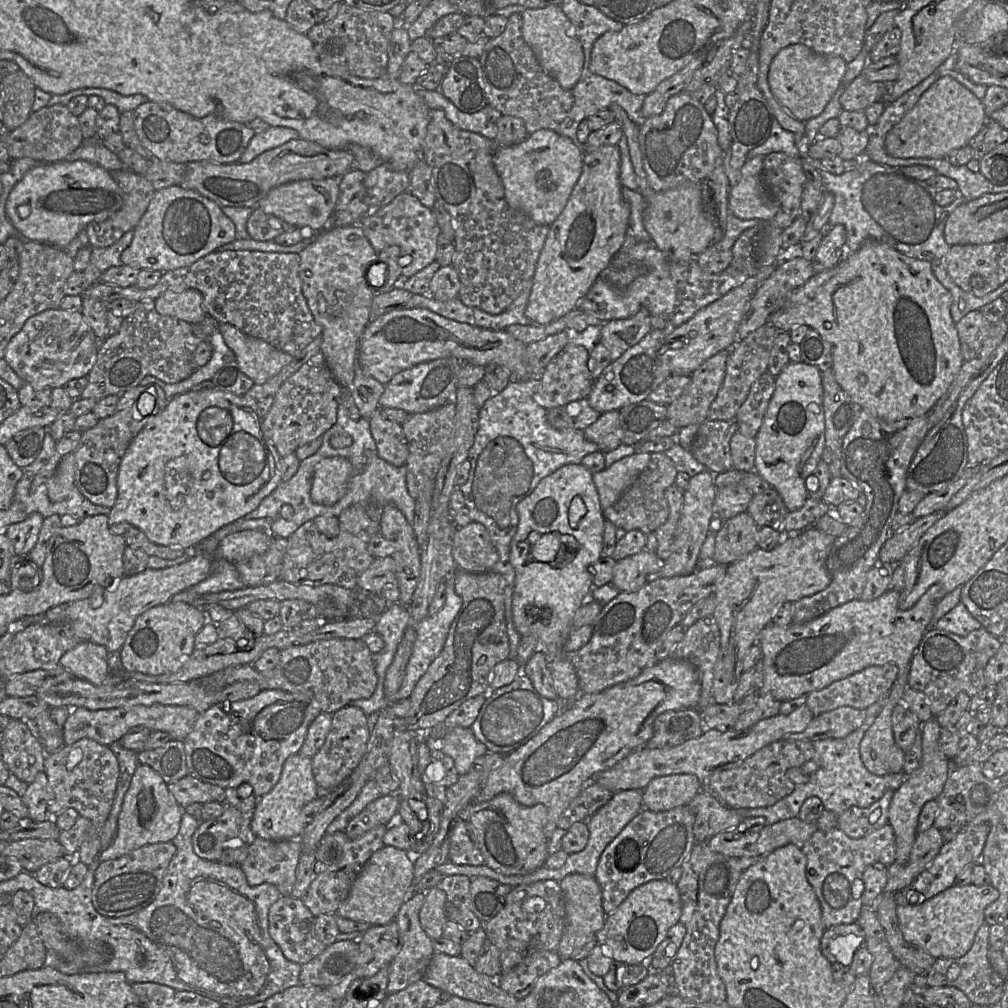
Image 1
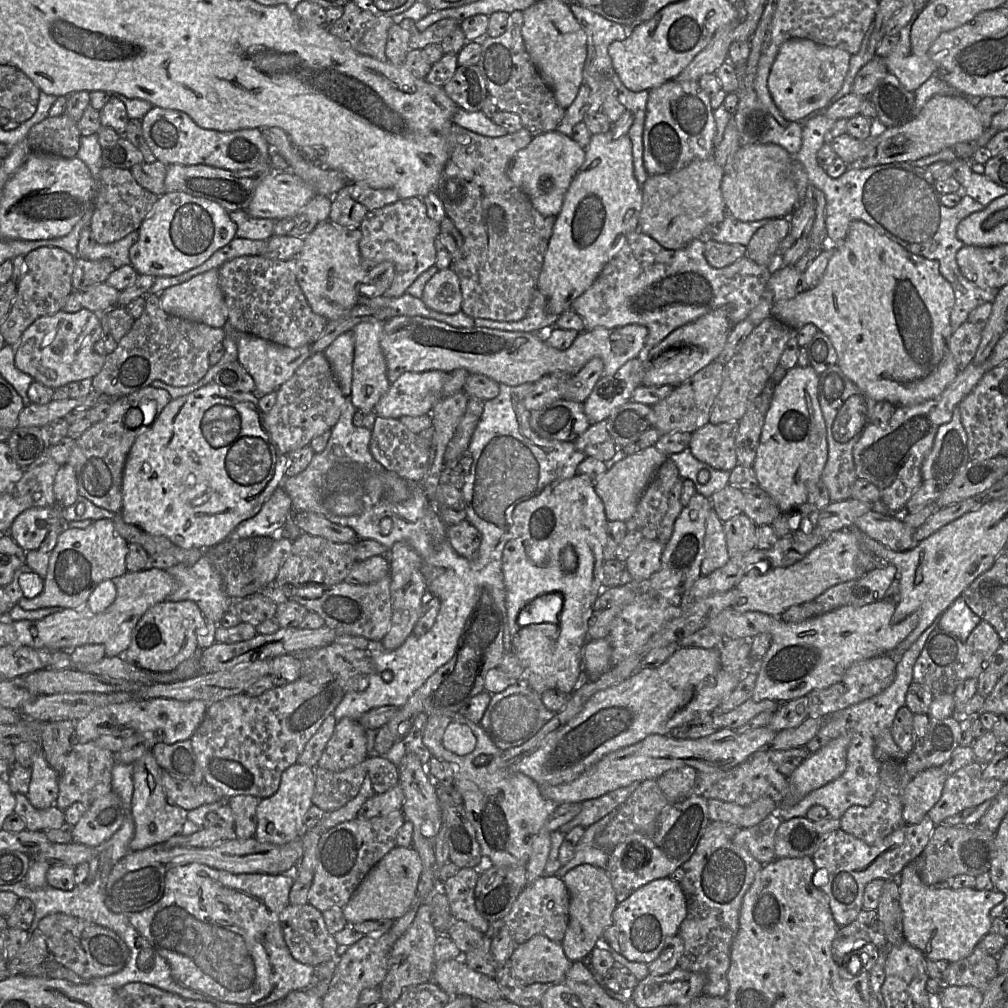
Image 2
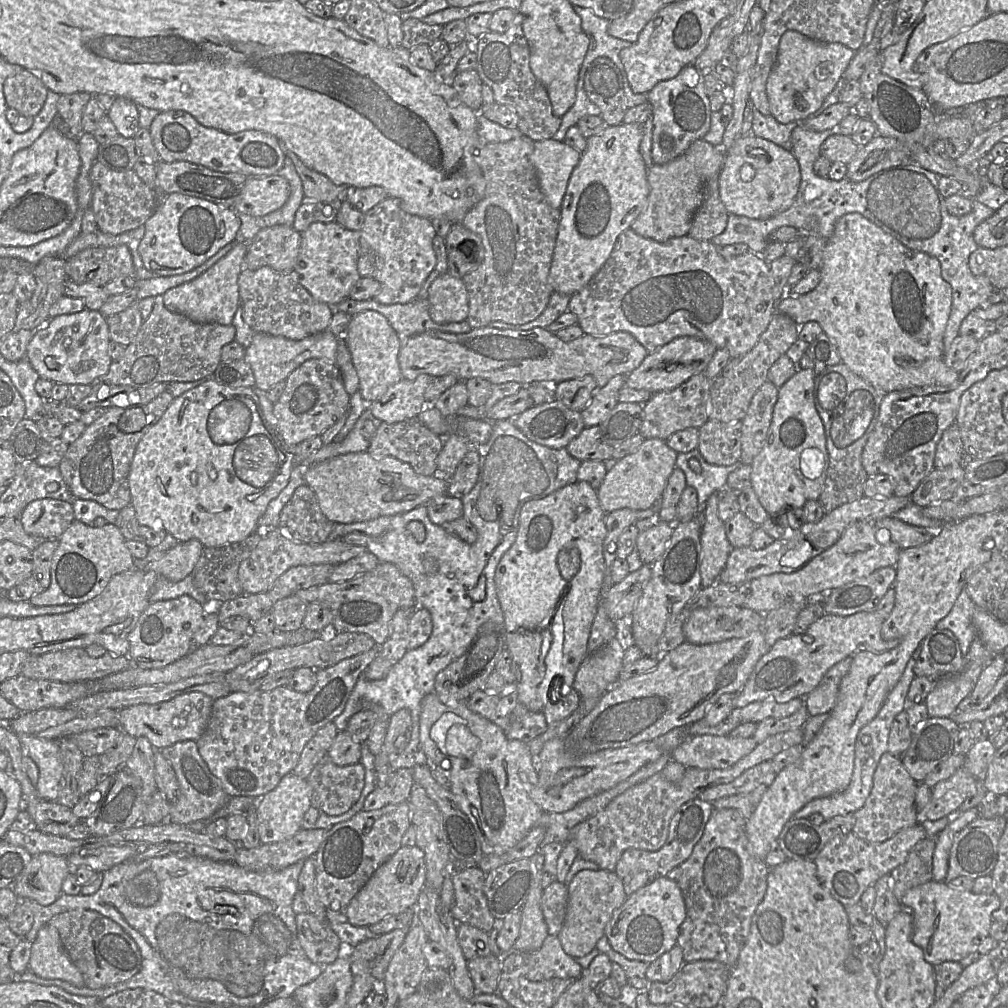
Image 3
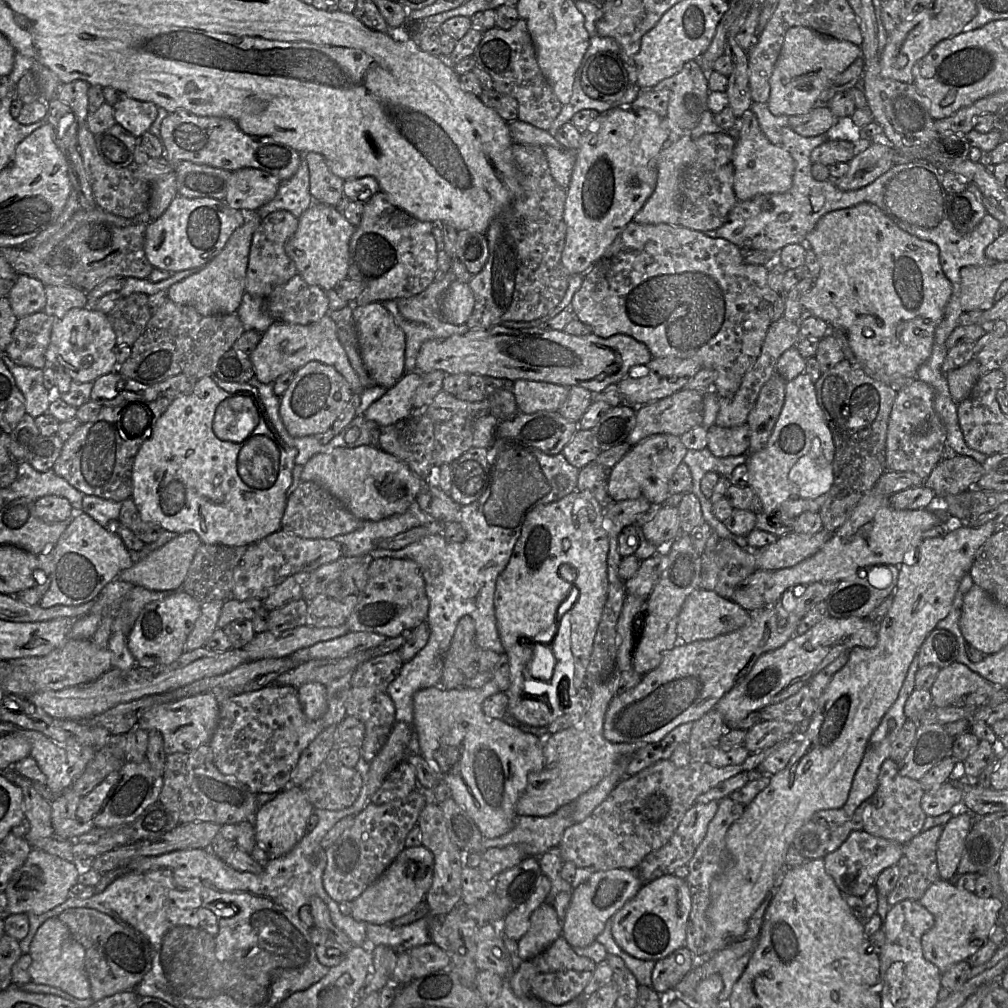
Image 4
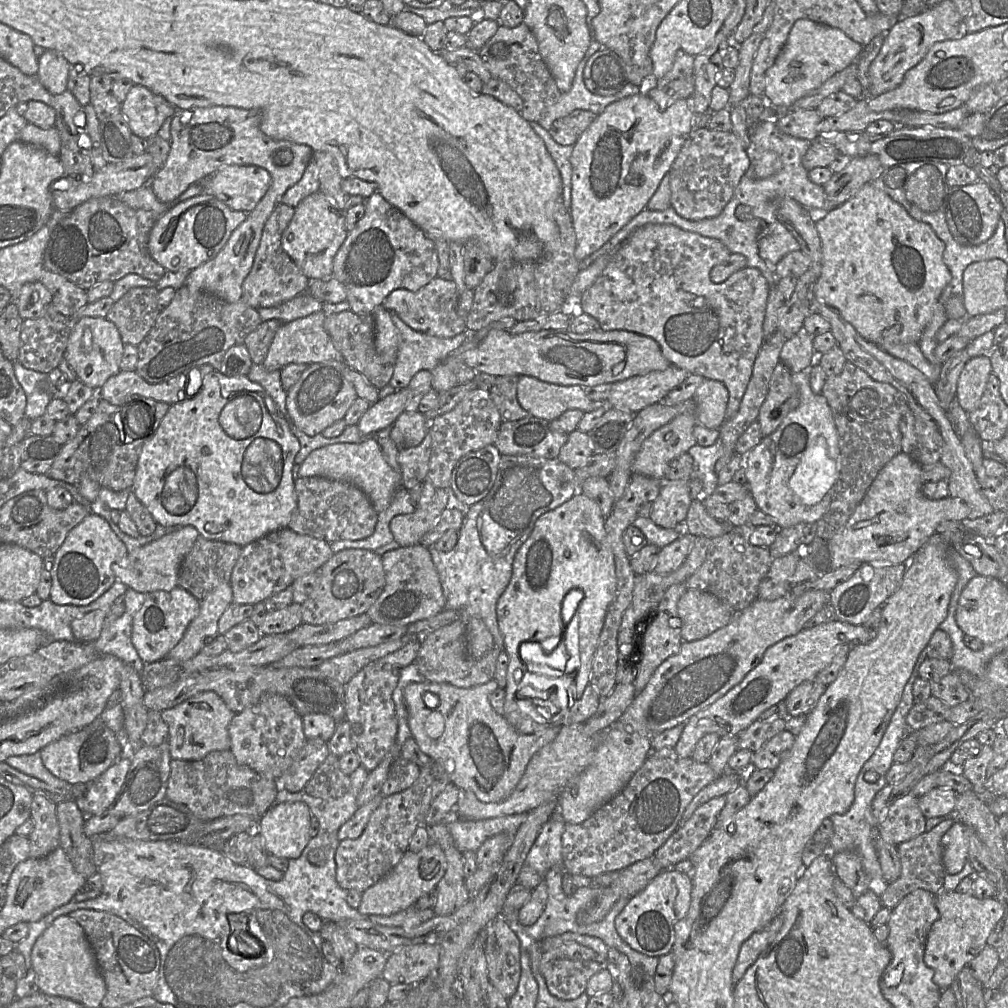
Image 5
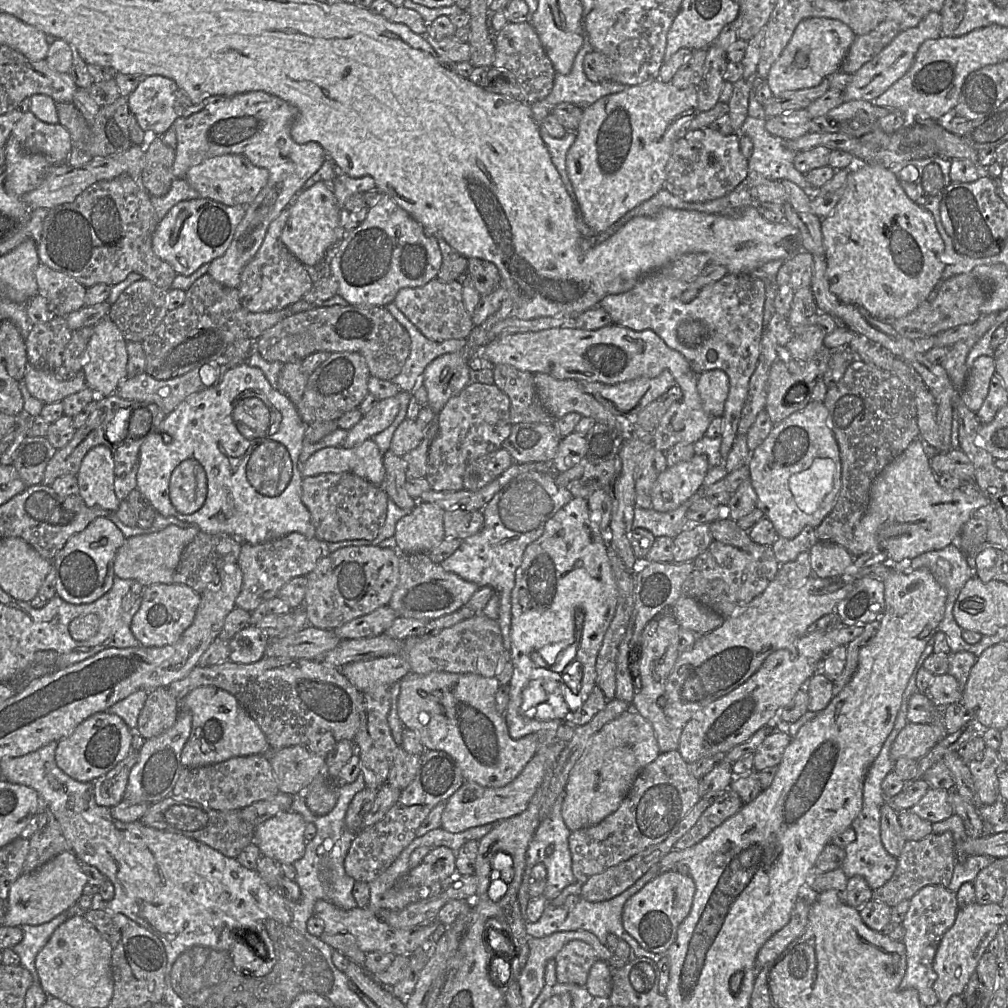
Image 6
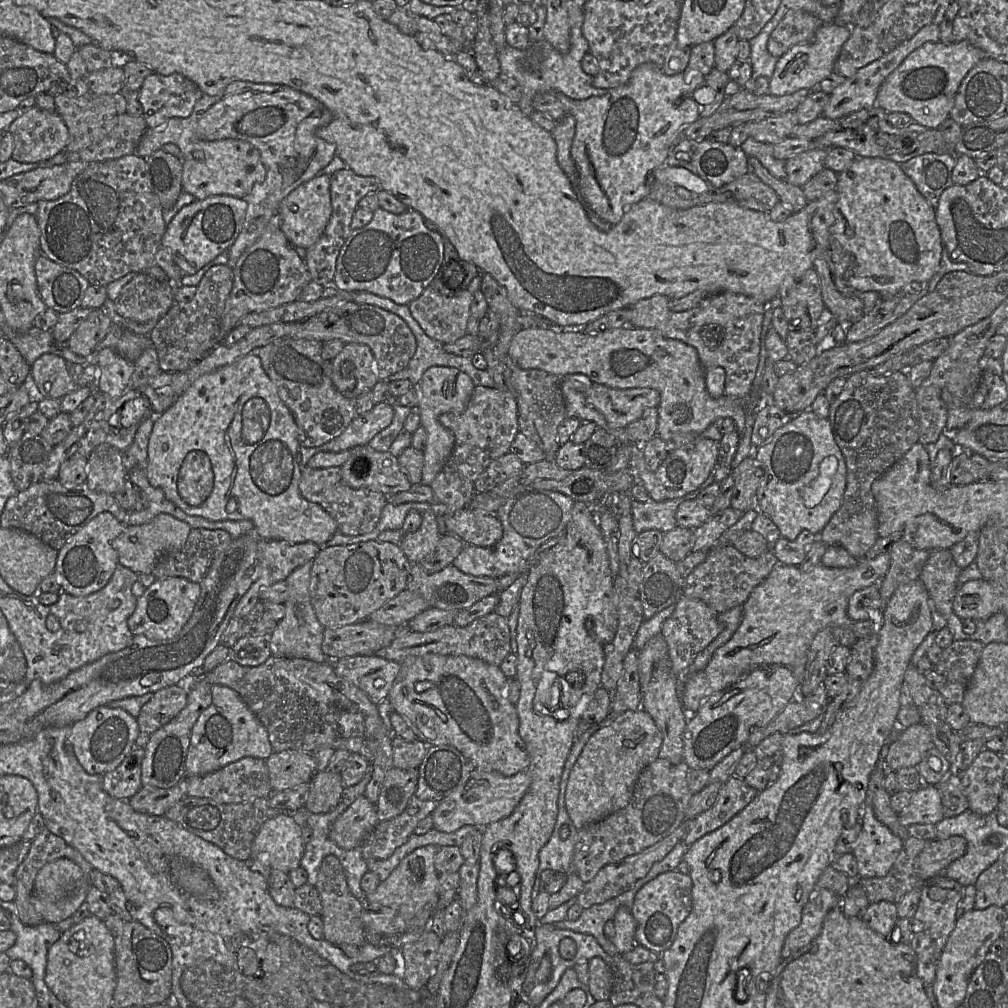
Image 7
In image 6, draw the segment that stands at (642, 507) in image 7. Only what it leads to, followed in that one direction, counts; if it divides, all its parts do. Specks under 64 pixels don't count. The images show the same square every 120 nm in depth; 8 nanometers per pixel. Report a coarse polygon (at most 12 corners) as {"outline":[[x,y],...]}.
{"outline":[[694,494],[669,512],[635,506],[632,527],[675,538],[688,527]]}

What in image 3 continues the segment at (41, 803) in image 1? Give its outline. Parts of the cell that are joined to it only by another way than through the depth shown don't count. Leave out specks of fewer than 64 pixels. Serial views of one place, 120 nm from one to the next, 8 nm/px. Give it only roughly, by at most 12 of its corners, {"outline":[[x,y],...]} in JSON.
{"outline":[[17,735],[37,765],[36,791],[55,802],[62,787],[58,741]]}

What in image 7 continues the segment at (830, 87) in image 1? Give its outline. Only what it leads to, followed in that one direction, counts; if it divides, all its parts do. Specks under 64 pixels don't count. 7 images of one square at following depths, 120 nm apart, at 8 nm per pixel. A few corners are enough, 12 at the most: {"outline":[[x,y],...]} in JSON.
{"outline":[[823,23],[778,58],[769,93],[814,90],[851,27]]}

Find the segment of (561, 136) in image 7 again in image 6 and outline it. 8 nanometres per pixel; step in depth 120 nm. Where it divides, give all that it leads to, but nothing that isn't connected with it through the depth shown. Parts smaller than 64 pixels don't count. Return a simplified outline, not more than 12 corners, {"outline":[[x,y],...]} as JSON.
{"outline":[[539,132],[572,202],[577,198],[568,177],[566,155],[576,140],[576,132],[561,139]]}

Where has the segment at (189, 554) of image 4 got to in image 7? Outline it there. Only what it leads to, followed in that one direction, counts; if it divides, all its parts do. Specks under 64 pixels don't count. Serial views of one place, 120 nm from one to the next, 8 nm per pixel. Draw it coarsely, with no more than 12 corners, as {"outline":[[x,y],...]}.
{"outline":[[161,513],[124,526],[112,542],[118,563],[151,574],[182,549],[191,527]]}

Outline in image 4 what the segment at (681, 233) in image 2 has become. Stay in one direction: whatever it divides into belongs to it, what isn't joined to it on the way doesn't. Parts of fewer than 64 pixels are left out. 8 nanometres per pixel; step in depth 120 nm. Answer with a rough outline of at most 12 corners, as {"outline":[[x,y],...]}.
{"outline":[[694,139],[669,142],[657,184],[635,223],[680,225],[681,177],[697,158]]}

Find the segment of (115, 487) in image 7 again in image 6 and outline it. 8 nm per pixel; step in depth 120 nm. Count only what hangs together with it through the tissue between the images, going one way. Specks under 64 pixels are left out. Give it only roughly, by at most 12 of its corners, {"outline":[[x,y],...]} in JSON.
{"outline":[[92,448],[77,474],[86,505],[116,513],[114,459]]}

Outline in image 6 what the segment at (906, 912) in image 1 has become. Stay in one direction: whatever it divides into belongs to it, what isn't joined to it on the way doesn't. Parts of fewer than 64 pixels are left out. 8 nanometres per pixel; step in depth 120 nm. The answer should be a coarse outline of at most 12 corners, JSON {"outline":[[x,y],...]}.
{"outline":[[1000,904],[959,908],[933,961],[939,1003],[963,994],[1005,921]]}

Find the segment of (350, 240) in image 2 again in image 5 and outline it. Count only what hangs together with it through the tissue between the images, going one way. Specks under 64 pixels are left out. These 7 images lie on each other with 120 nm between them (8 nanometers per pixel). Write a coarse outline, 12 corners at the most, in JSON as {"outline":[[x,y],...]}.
{"outline":[[305,197],[282,246],[309,279],[328,280],[348,235],[345,211]]}

